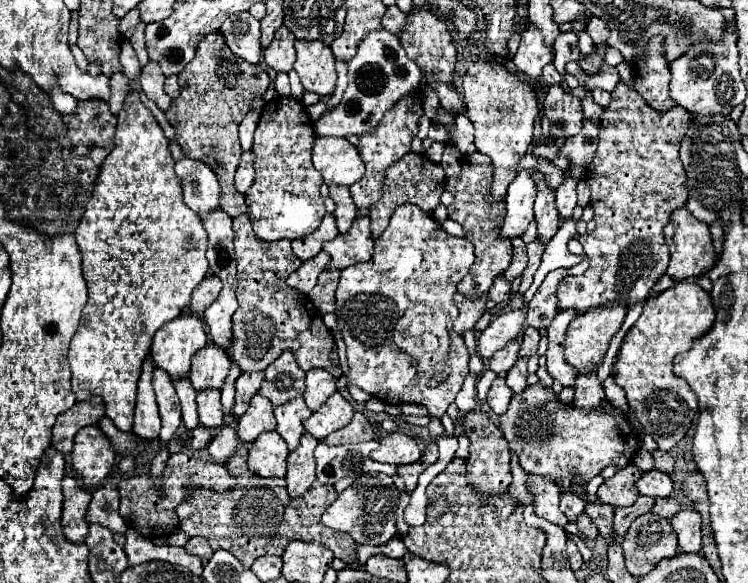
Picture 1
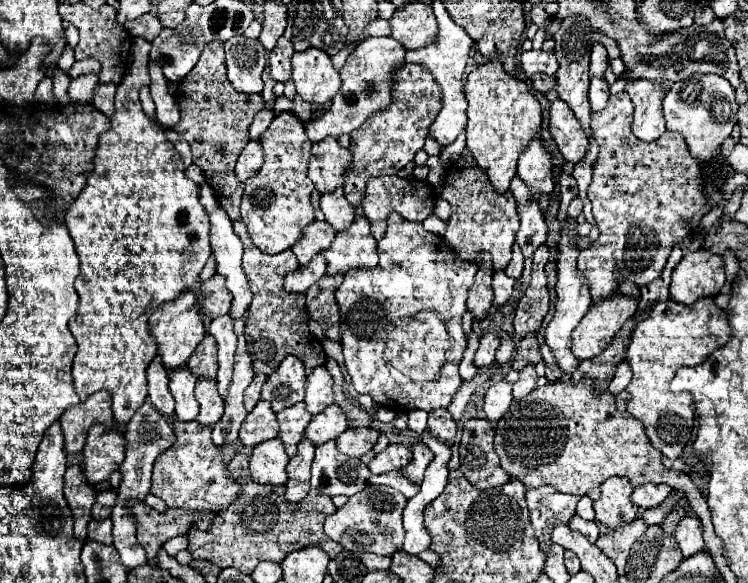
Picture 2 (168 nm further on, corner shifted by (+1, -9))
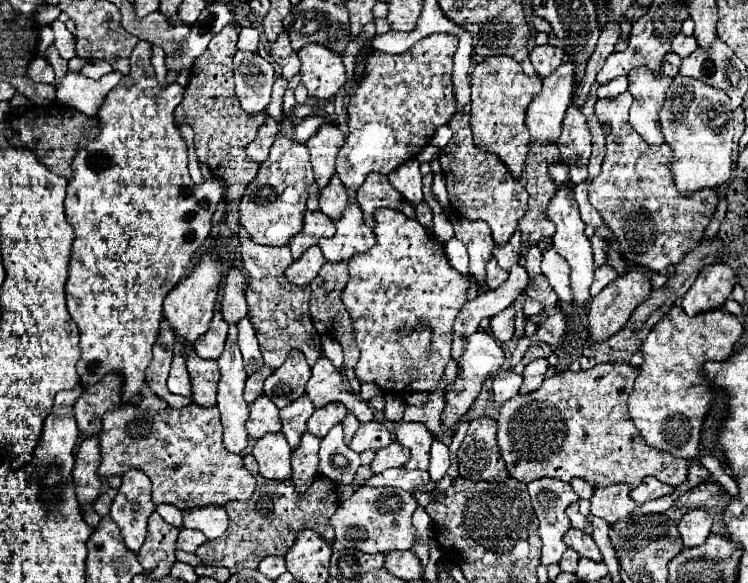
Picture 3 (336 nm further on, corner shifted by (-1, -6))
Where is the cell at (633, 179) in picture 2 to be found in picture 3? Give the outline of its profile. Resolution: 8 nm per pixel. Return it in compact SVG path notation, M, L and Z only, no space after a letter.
M624 91L622 95L618 95L612 101L600 99L596 103L596 115L598 115L600 123L610 125L612 131L606 137L606 157L602 163L602 171L590 185L590 203L598 209L598 213L602 215L602 219L606 221L610 231L616 235L622 255L634 265L642 265L642 267L648 267L648 269L654 269L656 273L660 273L668 265L676 265L678 261L682 261L682 257L686 257L686 253L690 253L690 249L698 247L702 233L714 215L718 197L716 197L714 189L704 189L704 191L698 191L688 197L680 195L680 191L674 187L674 181L670 175L670 157L672 157L670 145L666 145L666 143L650 145L642 137L638 137L638 133L628 123L630 105L632 105L632 95L628 91Z

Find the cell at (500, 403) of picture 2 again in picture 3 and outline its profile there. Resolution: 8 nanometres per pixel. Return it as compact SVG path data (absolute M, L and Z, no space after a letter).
M500 371L492 383L494 401L500 405L506 403L508 399L512 399L518 393L520 385L522 385L522 375L516 375L514 371Z

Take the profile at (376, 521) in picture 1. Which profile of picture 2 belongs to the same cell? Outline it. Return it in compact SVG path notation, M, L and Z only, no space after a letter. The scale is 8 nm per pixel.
M388 486L368 488L350 496L350 500L330 514L324 520L324 532L342 544L350 552L374 552L380 556L392 556L402 550L404 544L404 528L402 528L402 510L406 506L406 498Z

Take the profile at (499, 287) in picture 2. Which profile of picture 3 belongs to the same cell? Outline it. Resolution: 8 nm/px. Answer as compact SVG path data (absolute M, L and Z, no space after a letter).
M492 257L492 259L488 261L488 265L486 265L486 273L488 273L488 277L486 277L488 289L496 289L496 287L498 287L500 283L504 283L506 277L508 277L508 271L500 269L498 263L494 261L494 257Z

